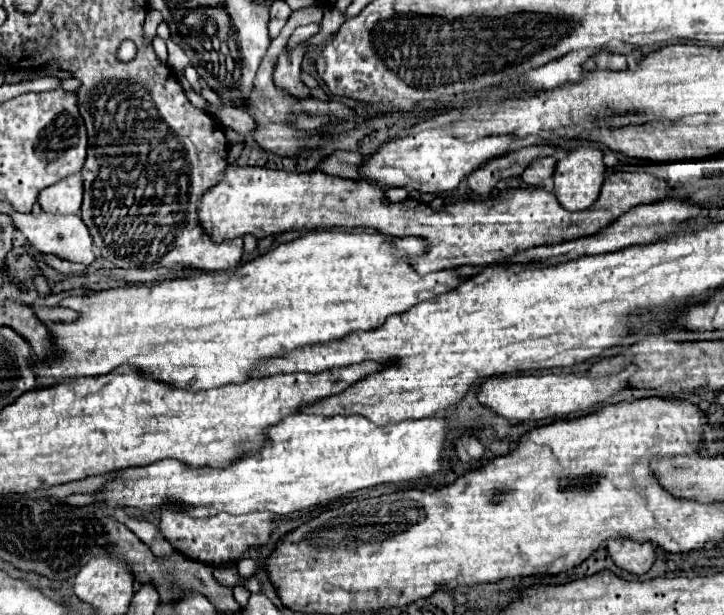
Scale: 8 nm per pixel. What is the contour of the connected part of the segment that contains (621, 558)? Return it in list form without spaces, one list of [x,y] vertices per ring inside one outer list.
[[[623,537],[623,539],[605,541],[605,547],[617,567],[621,567],[629,573],[635,573],[635,575],[649,571],[655,561],[655,547],[649,541],[639,543],[639,541]]]

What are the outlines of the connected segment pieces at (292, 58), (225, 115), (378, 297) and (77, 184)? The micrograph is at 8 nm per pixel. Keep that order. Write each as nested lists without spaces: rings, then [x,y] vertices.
[[[303,45],[295,47],[295,51],[287,53],[283,51],[277,65],[275,65],[275,71],[273,71],[273,81],[279,89],[287,91],[289,95],[293,95],[295,99],[309,99],[311,97],[311,91],[309,87],[301,81],[299,77],[299,71],[301,71],[301,59],[303,59]]]
[[[211,105],[207,113],[217,117],[223,127],[233,127],[235,131],[239,131],[243,137],[249,137],[249,135],[255,133],[253,129],[257,127],[257,121],[251,113],[247,113],[243,109],[235,109],[235,107],[229,107],[229,105],[221,105],[217,109],[217,107]]]
[[[311,231],[291,243],[283,243],[275,249],[271,249],[269,253],[255,257],[243,265],[239,265],[235,271],[227,273],[227,271],[217,271],[217,273],[201,273],[195,279],[171,279],[171,281],[161,281],[153,287],[147,285],[123,285],[123,287],[113,287],[107,291],[99,291],[95,295],[89,297],[67,297],[63,299],[59,305],[69,307],[79,311],[79,319],[75,323],[51,323],[49,331],[55,335],[55,349],[57,349],[57,357],[49,363],[37,363],[35,365],[35,375],[39,379],[39,385],[55,385],[55,381],[61,379],[69,379],[69,377],[77,377],[77,375],[105,375],[109,371],[113,371],[119,365],[133,365],[139,371],[151,375],[157,381],[165,381],[171,385],[177,385],[181,389],[189,389],[189,391],[197,391],[197,389],[211,389],[211,387],[221,387],[227,383],[245,383],[247,379],[251,379],[253,371],[257,371],[259,367],[263,367],[267,361],[275,359],[275,357],[285,357],[297,349],[303,349],[307,345],[327,345],[331,341],[343,339],[345,335],[353,333],[353,331],[371,331],[377,329],[385,323],[385,319],[389,315],[397,315],[397,313],[405,313],[411,307],[415,307],[421,301],[433,299],[437,295],[443,295],[447,291],[453,291],[455,287],[459,287],[463,281],[467,281],[465,277],[457,275],[455,271],[439,271],[435,275],[425,275],[421,277],[411,261],[417,257],[423,257],[429,251],[429,241],[425,241],[423,237],[391,237],[391,235],[383,235],[383,233],[339,233],[339,231]]]
[[[81,173],[63,179],[51,187],[45,187],[39,195],[39,205],[45,213],[79,213],[83,199],[83,179]]]

